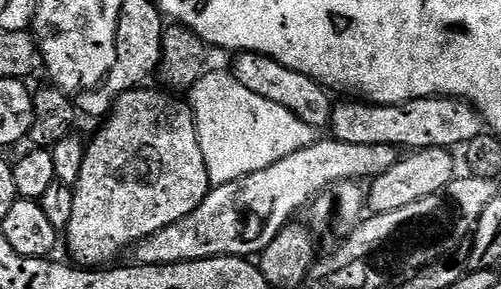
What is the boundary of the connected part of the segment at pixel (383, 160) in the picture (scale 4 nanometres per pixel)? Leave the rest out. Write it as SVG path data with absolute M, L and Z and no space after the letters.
M333 139L315 140L314 144L300 151L292 151L292 155L284 155L272 167L264 167L264 171L252 171L252 175L244 175L244 179L236 179L232 183L215 185L209 195L183 221L172 223L156 235L144 239L132 250L132 261L136 265L175 265L181 261L203 261L209 257L245 257L253 258L261 255L276 239L276 235L285 225L291 224L302 208L309 206L314 198L325 194L332 185L341 181L369 182L384 175L398 162L400 153L393 145L361 145L360 143L340 143Z

